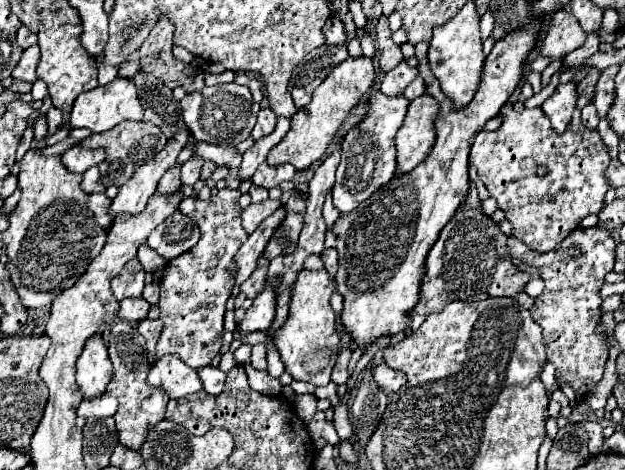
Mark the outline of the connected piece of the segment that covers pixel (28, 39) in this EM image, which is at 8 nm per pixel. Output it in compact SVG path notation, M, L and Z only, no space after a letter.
M19 27L17 43L19 43L23 49L29 49L31 45L37 45L37 37L35 37L35 33L31 33L27 27Z

